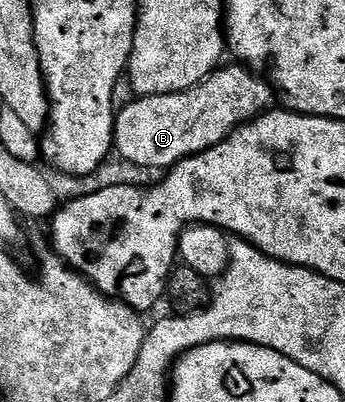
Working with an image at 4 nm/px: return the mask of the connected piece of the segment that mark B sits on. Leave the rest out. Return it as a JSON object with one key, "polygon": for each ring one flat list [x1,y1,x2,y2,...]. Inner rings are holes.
{"polygon":[[221,66,203,80,201,84,195,84,193,88,187,88,181,92,167,92,157,96,136,96,132,98,125,108,121,107,116,114,116,125,114,126,115,155,121,156,128,164,136,168,161,168,167,170,178,162,190,158,199,152,210,150,210,146,218,146,228,137,235,128,240,128,263,116,265,112,273,107,274,88,267,79,255,76,253,69,248,66,236,66,240,68,227,68]]}

